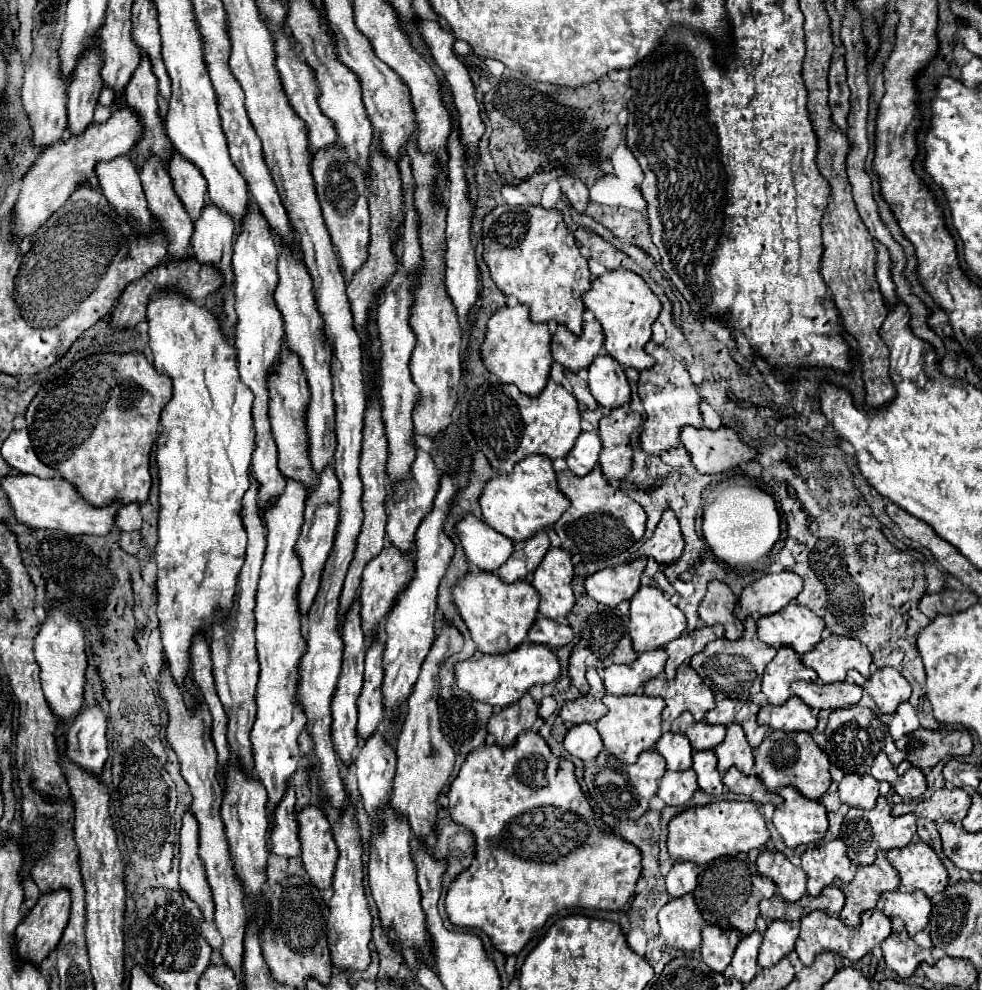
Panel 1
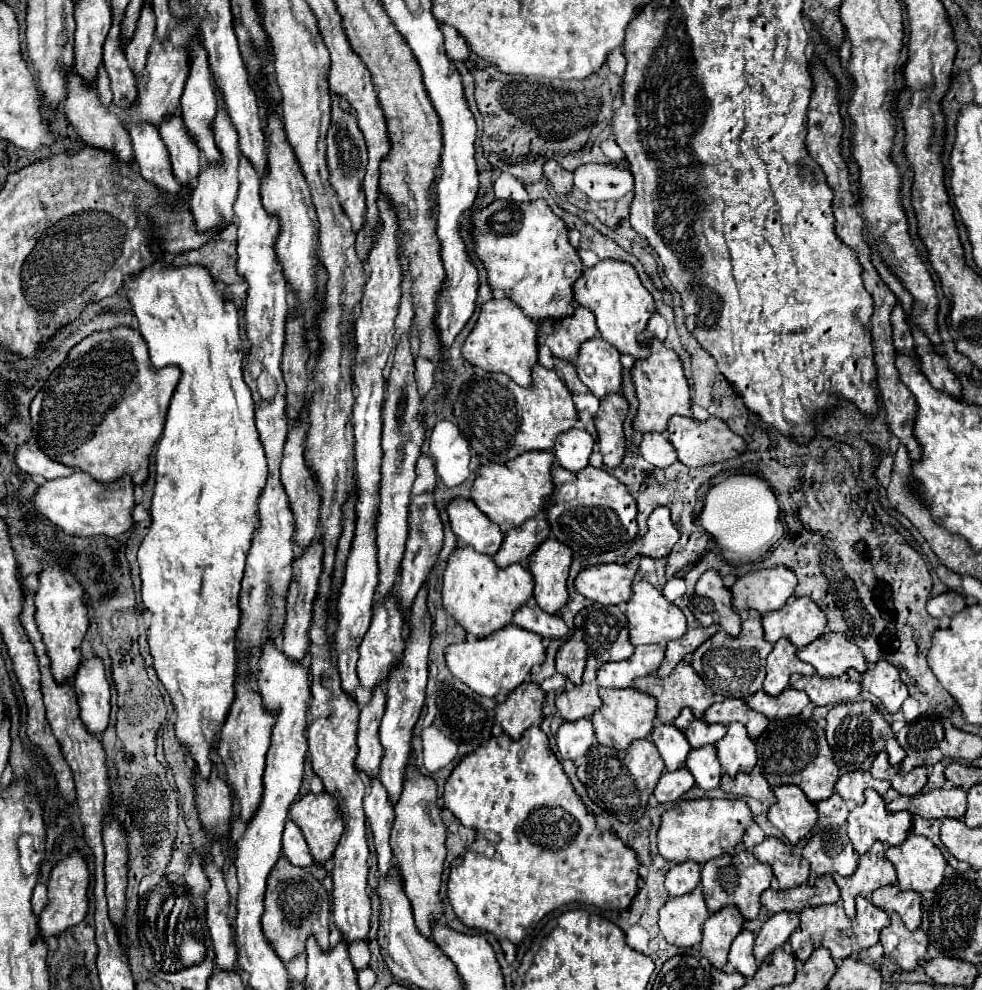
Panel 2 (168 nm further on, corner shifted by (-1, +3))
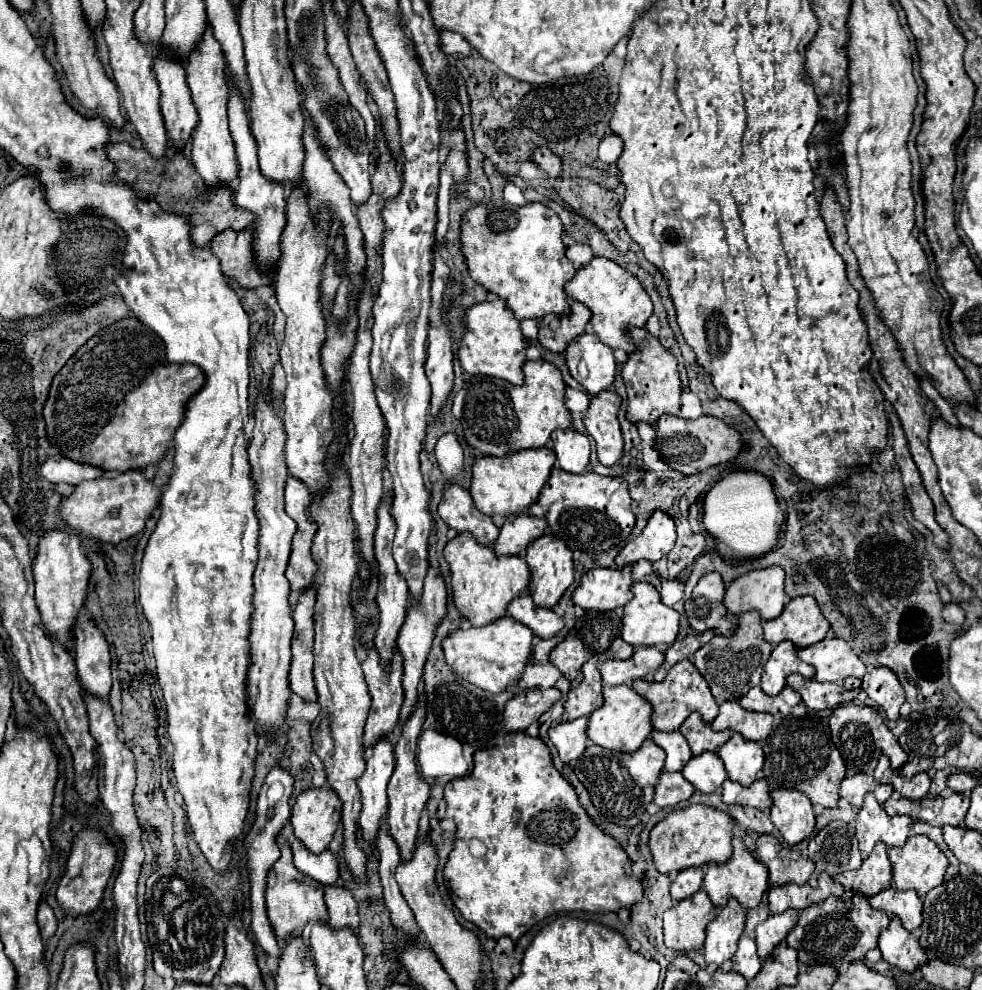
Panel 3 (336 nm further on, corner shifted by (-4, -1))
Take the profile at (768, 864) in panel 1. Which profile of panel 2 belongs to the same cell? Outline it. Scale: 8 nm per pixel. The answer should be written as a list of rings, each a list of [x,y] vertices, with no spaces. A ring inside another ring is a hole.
[[[765,838],[753,848],[753,854],[759,858],[759,862],[771,866],[781,888],[795,888],[805,884],[809,878],[809,862],[805,862],[801,856],[795,856],[779,838]]]

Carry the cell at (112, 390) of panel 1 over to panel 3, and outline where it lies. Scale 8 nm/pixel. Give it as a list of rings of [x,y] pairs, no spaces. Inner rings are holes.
[[[134,316],[102,328],[90,338],[70,362],[56,374],[48,400],[44,404],[44,424],[48,442],[60,450],[66,458],[82,464],[92,464],[104,472],[128,472],[146,470],[150,464],[158,464],[168,444],[174,438],[176,426],[184,418],[184,406],[204,384],[204,374],[192,364],[166,362],[162,340],[142,326]]]

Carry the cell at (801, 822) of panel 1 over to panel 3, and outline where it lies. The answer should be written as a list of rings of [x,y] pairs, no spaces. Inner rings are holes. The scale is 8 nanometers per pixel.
[[[780,788],[772,790],[770,796],[774,800],[770,820],[790,846],[802,842],[814,832],[814,810],[810,800],[802,792]]]

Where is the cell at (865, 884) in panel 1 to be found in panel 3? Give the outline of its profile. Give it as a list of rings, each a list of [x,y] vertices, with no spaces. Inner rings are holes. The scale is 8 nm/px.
[[[878,842],[874,852],[862,862],[858,870],[838,874],[836,880],[852,894],[860,892],[866,898],[892,886],[892,866],[886,856],[886,844]]]

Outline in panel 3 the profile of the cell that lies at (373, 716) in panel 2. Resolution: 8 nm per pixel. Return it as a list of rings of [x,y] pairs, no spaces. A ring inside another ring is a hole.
[[[384,736],[372,746],[372,754],[366,760],[364,774],[356,780],[356,786],[360,790],[362,798],[362,810],[360,810],[360,828],[364,832],[366,840],[374,840],[376,832],[380,828],[380,820],[386,816],[386,786],[394,770],[394,754],[390,738]]]

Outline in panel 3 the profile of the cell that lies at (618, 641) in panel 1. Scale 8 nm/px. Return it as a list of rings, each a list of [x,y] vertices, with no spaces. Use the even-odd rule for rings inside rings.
[[[586,612],[582,618],[576,620],[576,626],[568,632],[566,640],[552,650],[550,662],[572,684],[578,684],[580,682],[580,668],[588,658],[596,656],[596,658],[602,658],[602,660],[610,660],[610,658],[628,660],[632,656],[634,648],[620,638],[620,630],[622,630],[622,620],[616,612]]]

